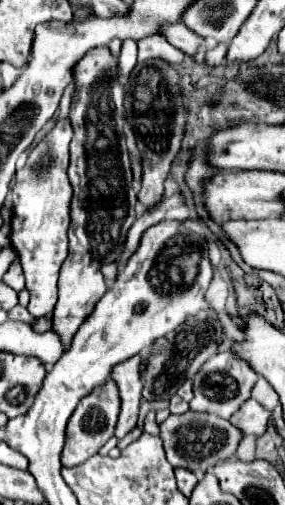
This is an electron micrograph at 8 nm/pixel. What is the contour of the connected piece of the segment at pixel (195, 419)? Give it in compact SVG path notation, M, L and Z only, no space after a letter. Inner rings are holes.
M187 410L185 414L171 414L165 422L159 424L161 428L161 440L165 448L165 456L173 468L185 468L189 472L195 472L199 478L205 476L215 464L221 464L221 460L229 460L235 456L239 442L243 440L243 434L239 428L229 424L229 420L223 420L213 414L193 412Z

